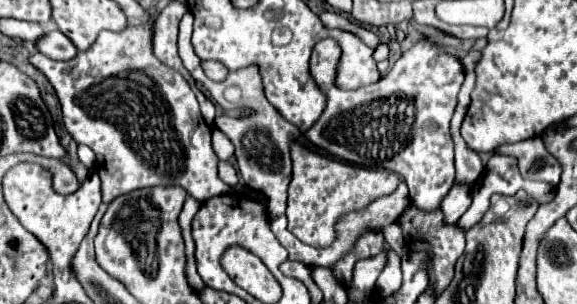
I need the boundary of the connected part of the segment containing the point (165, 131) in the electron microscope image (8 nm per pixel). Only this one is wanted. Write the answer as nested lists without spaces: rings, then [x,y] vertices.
[[[151,16],[149,24],[147,24],[145,28],[125,28],[125,30],[121,30],[121,32],[109,32],[109,30],[101,32],[93,46],[89,46],[89,48],[83,50],[83,52],[77,52],[77,56],[71,58],[71,60],[67,60],[67,62],[55,62],[55,60],[51,60],[51,58],[47,58],[47,56],[41,56],[41,54],[33,54],[33,56],[29,58],[29,62],[31,62],[37,70],[41,70],[41,72],[45,74],[45,78],[51,82],[51,86],[55,88],[57,98],[59,98],[59,102],[61,102],[61,110],[63,110],[63,124],[65,124],[65,130],[71,134],[71,138],[73,138],[77,144],[85,144],[85,146],[89,146],[89,148],[95,152],[95,158],[97,158],[97,160],[95,160],[95,168],[97,168],[97,174],[99,174],[99,178],[101,178],[103,202],[109,204],[111,200],[115,200],[115,198],[121,196],[121,194],[129,194],[129,192],[133,192],[133,190],[147,188],[147,186],[157,186],[157,184],[177,184],[177,186],[183,186],[183,188],[187,190],[187,194],[193,196],[193,198],[197,198],[199,202],[205,202],[205,200],[209,200],[209,198],[213,198],[213,196],[227,194],[231,188],[229,188],[227,184],[223,184],[221,178],[219,178],[219,174],[217,174],[217,162],[219,162],[219,158],[217,158],[217,154],[215,154],[213,148],[211,148],[211,128],[205,124],[205,120],[203,120],[203,116],[201,116],[201,112],[199,112],[197,98],[195,98],[191,86],[187,84],[187,80],[185,80],[179,72],[175,72],[175,70],[163,66],[163,64],[155,58],[155,54],[153,54],[153,50],[151,50],[151,36],[153,36],[151,28],[153,28],[153,16]]]

